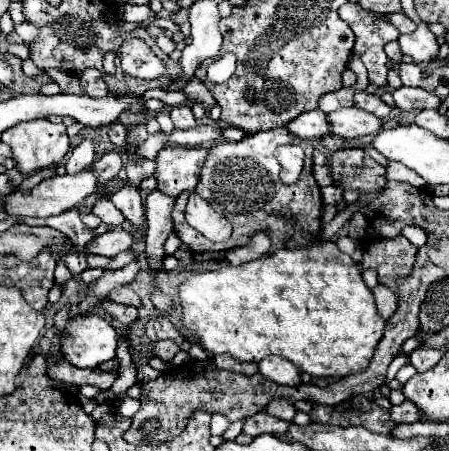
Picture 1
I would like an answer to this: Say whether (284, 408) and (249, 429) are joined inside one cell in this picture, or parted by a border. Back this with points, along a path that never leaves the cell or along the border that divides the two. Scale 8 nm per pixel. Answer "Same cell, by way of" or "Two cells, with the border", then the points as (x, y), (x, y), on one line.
Two cells, with the border (265, 410), (269, 414), (274, 414), (274, 417), (279, 417), (285, 420), (294, 420)

